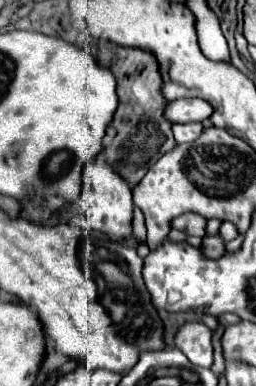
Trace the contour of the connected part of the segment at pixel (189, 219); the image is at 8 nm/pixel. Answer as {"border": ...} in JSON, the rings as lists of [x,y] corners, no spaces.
{"border":[[[183,214],[183,216],[179,216],[179,218],[175,218],[171,222],[171,228],[181,230],[187,236],[199,236],[199,238],[203,238],[205,236],[205,224],[207,224],[205,218],[197,216],[197,214]]]}

